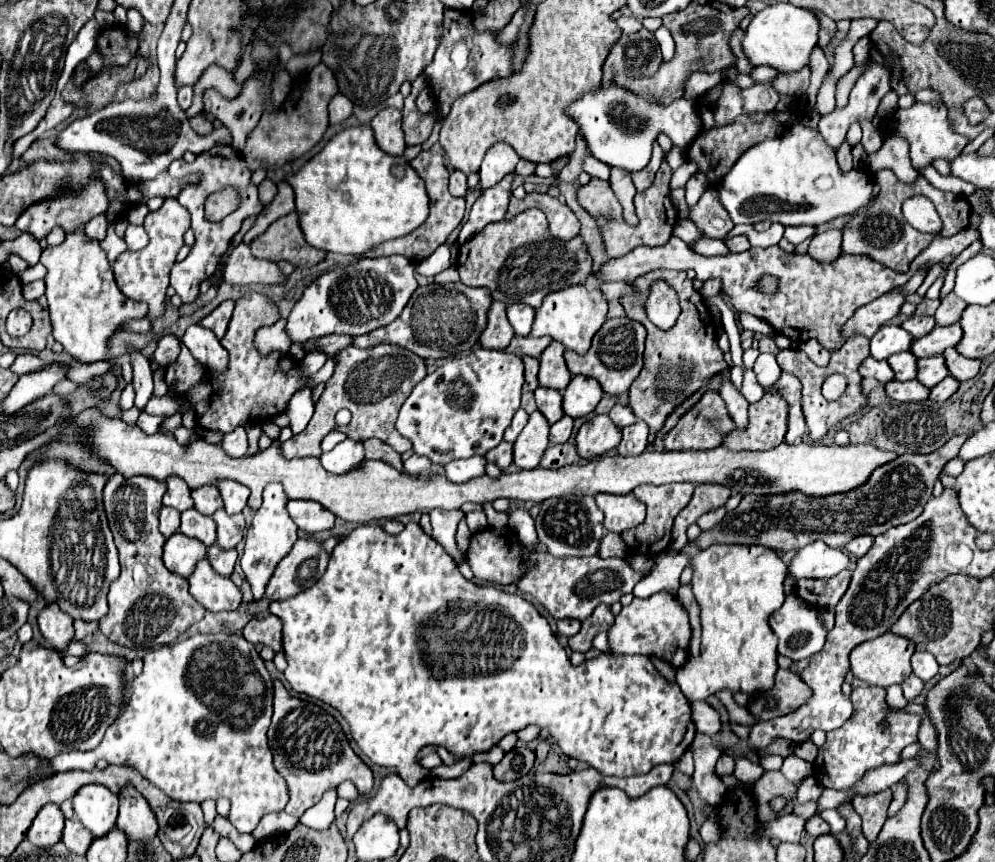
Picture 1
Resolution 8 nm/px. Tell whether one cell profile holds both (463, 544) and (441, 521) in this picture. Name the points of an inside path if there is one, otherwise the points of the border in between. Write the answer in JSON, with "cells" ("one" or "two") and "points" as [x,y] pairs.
{"cells":"two","points":[[465,518],[463,518],[459,523],[457,527],[457,533],[455,535],[457,549],[462,554],[465,554]]}

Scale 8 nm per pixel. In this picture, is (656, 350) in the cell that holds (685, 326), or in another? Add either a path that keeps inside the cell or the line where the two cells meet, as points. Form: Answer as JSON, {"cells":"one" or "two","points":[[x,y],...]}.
{"cells":"one","points":[[677,347]]}

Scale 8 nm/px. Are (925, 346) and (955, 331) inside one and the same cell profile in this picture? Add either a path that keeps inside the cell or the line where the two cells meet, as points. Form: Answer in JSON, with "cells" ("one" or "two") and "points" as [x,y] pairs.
{"cells":"one","points":[[927,346],[952,338]]}

